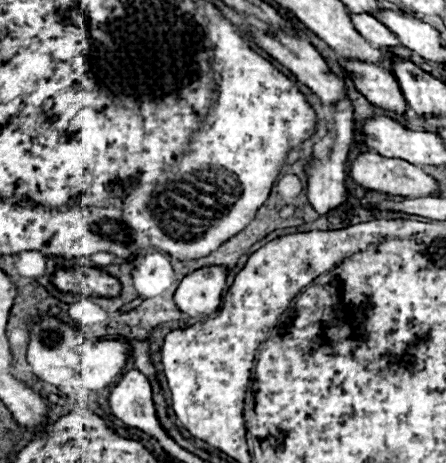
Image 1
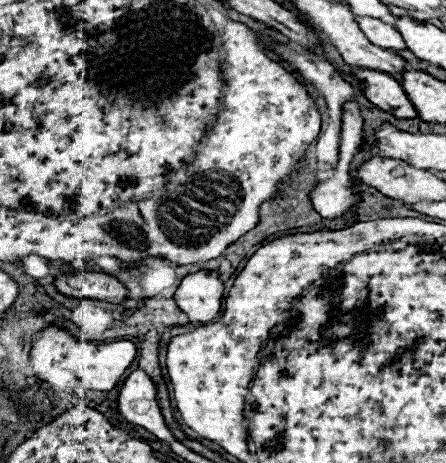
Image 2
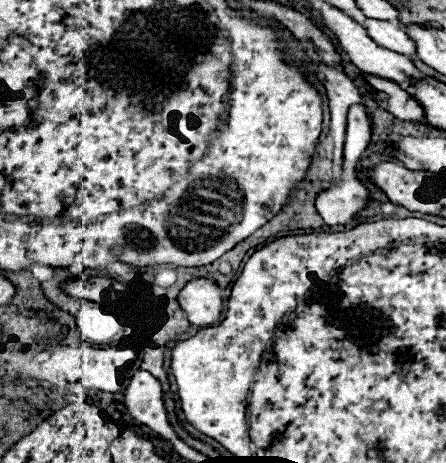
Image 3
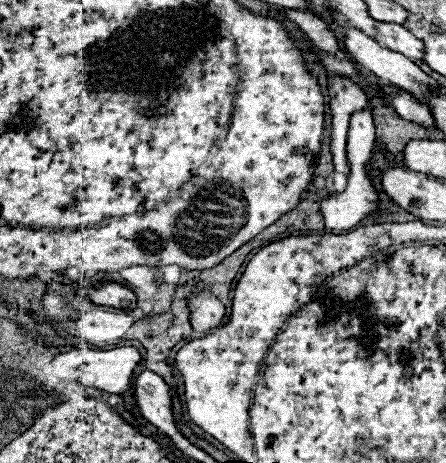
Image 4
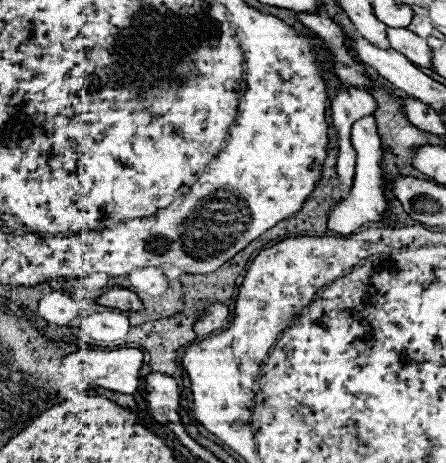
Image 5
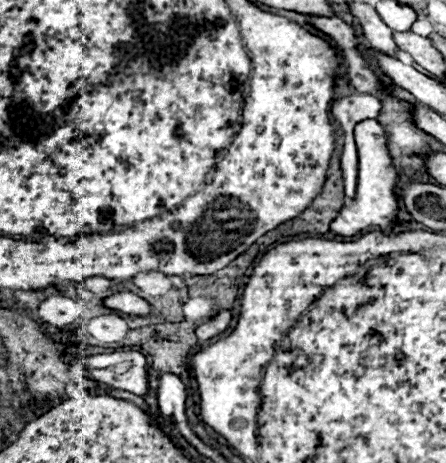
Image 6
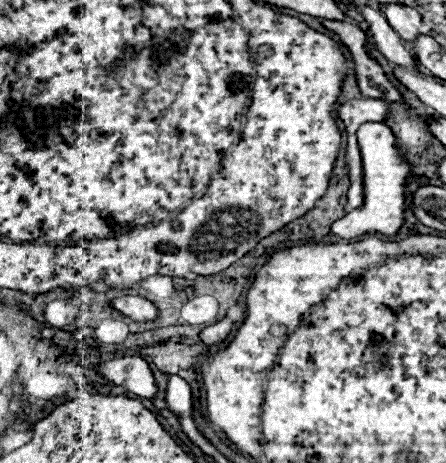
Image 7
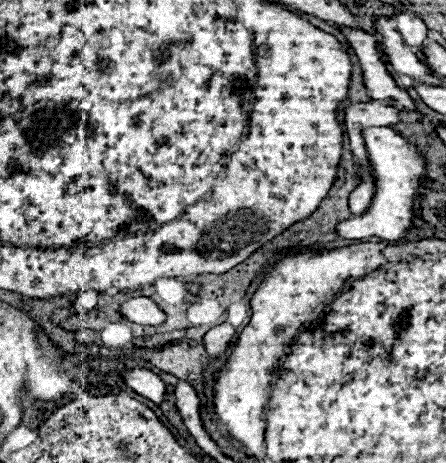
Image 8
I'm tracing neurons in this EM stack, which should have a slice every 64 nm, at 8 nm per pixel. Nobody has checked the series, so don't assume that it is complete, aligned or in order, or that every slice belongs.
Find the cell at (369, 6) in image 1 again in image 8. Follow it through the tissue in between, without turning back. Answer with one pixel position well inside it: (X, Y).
(412, 28)

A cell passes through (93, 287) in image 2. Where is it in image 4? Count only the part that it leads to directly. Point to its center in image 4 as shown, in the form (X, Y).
(110, 294)

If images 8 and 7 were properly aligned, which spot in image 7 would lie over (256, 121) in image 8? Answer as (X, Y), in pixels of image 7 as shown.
(256, 121)

